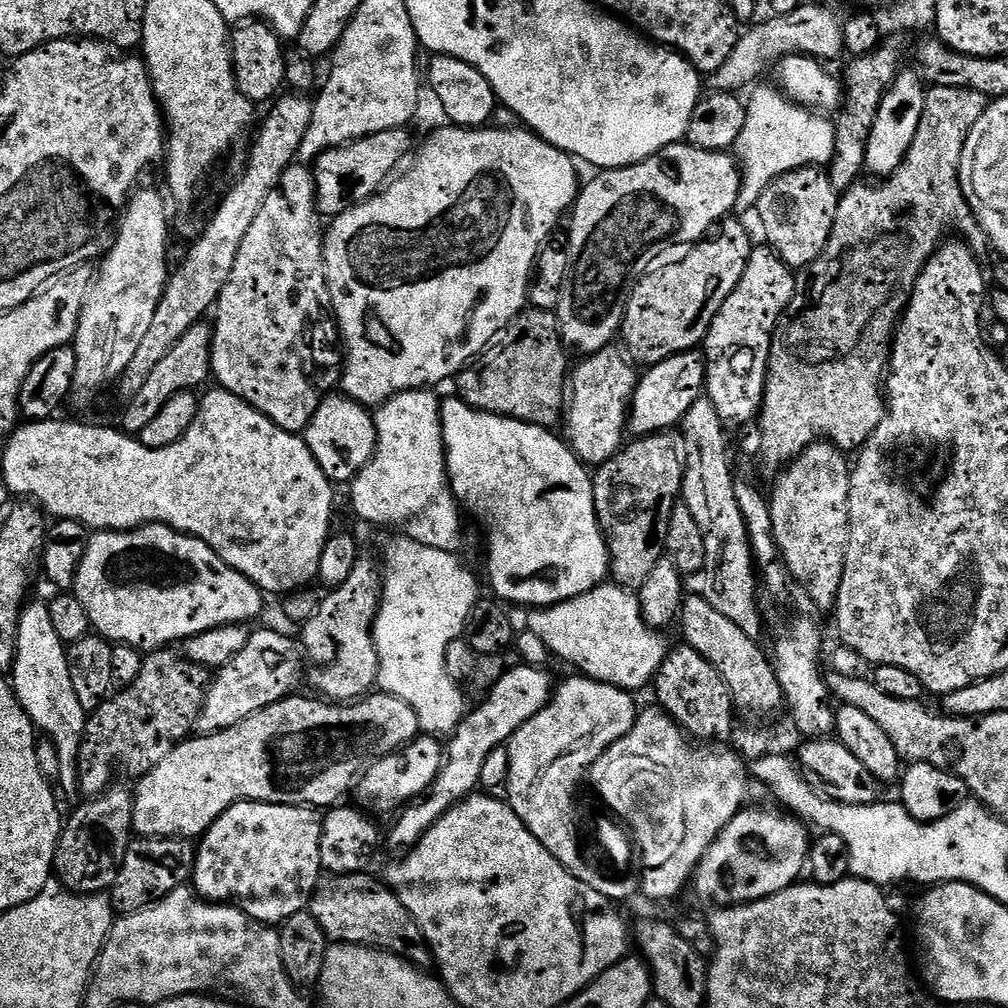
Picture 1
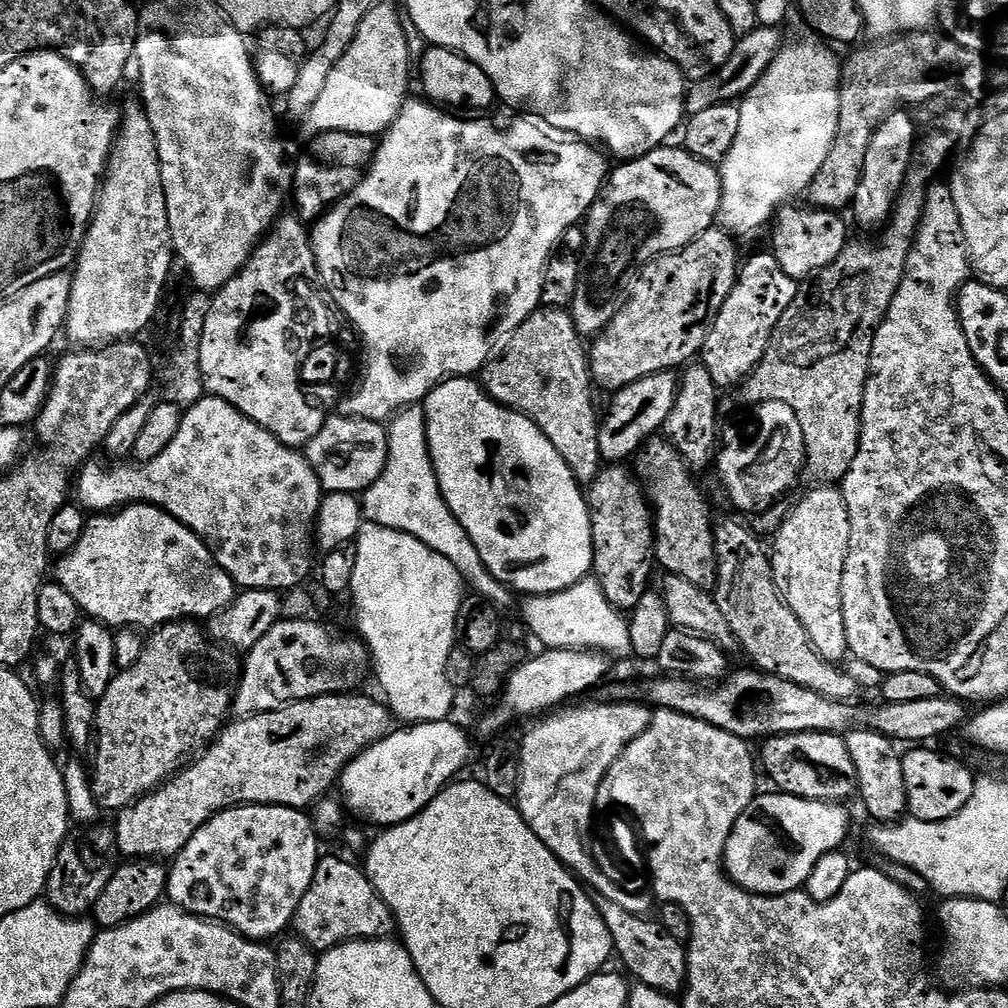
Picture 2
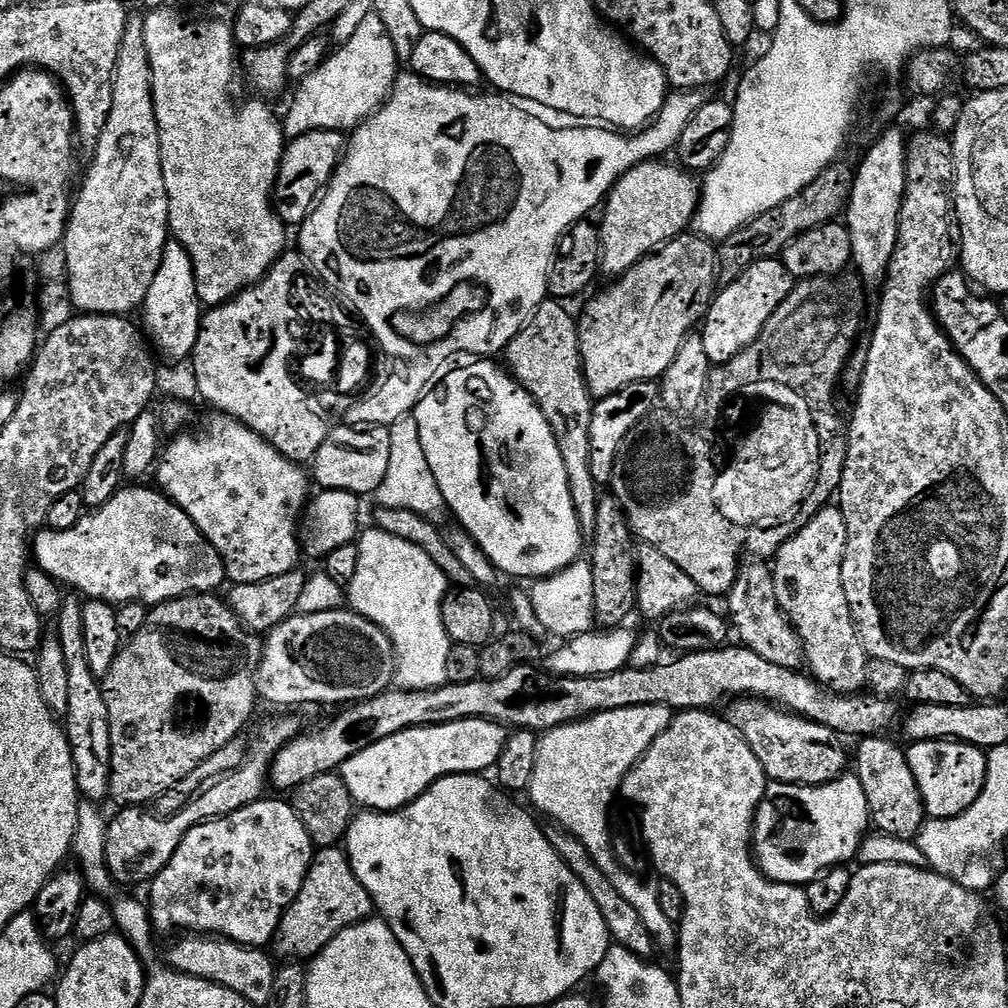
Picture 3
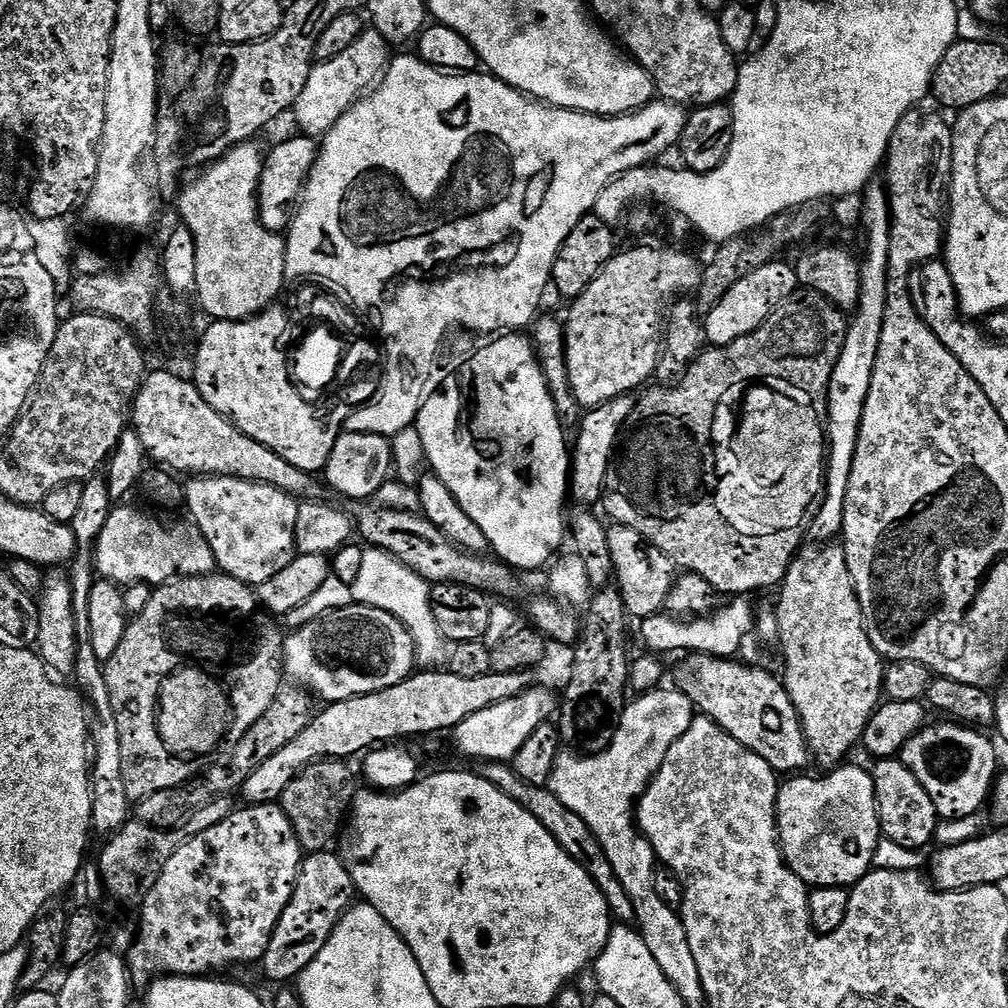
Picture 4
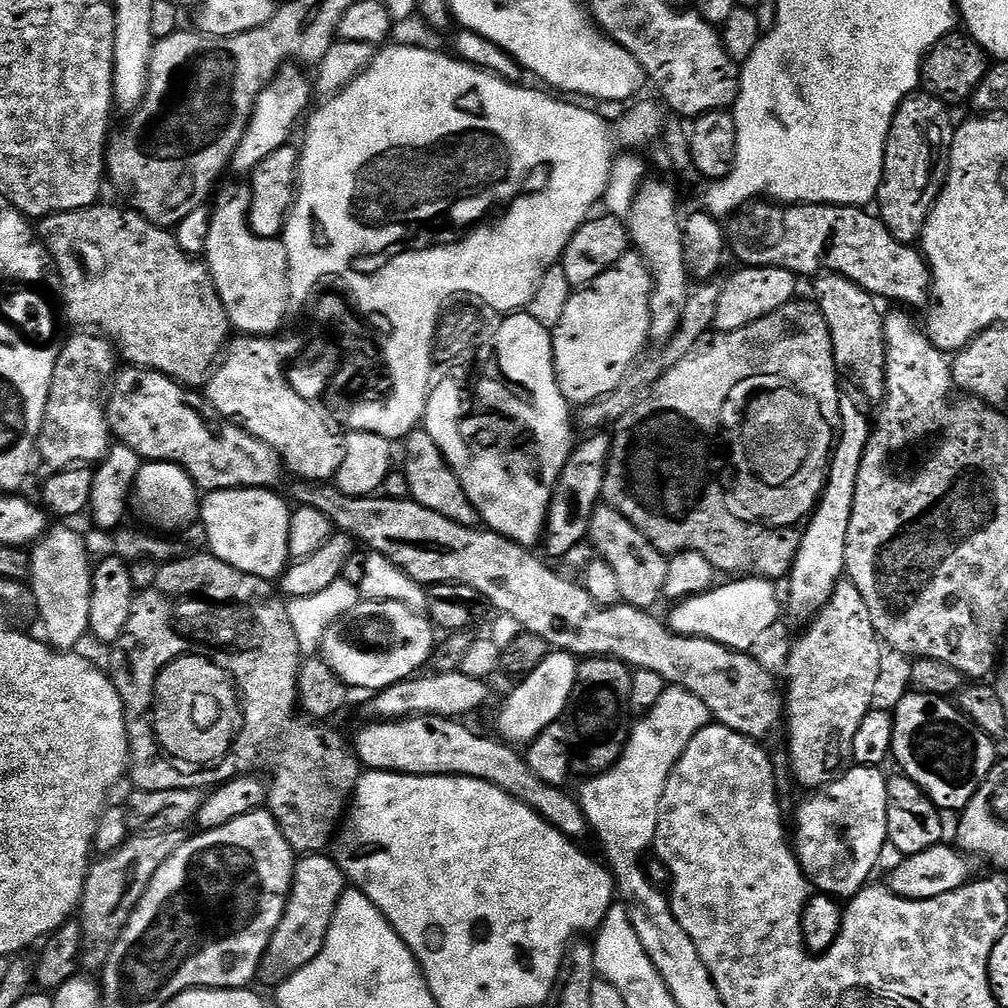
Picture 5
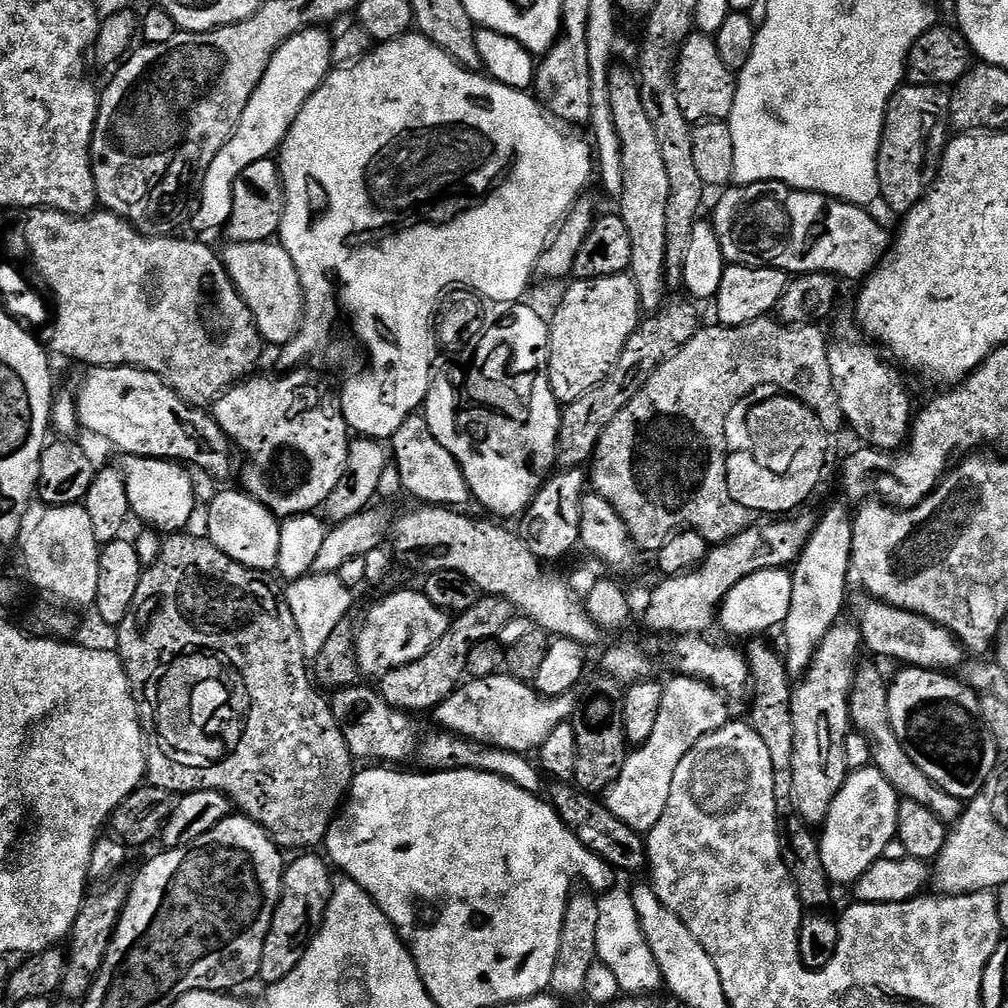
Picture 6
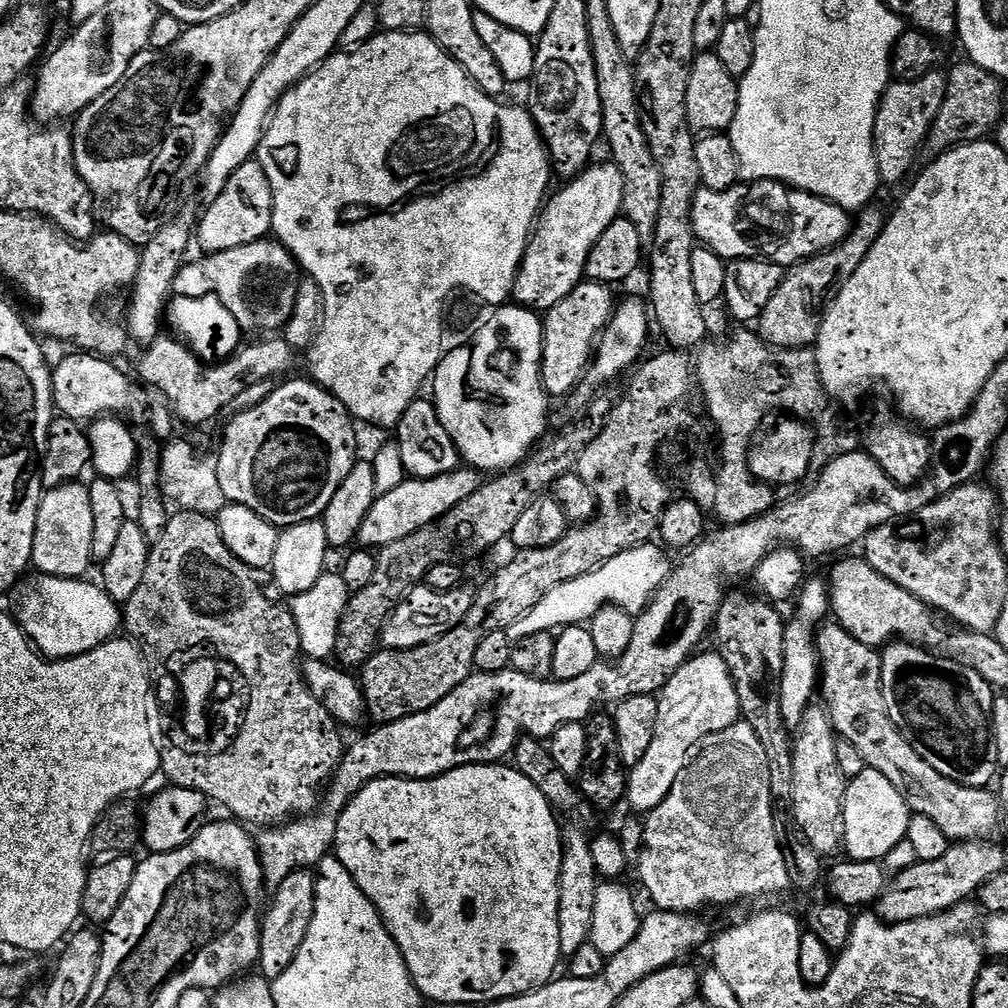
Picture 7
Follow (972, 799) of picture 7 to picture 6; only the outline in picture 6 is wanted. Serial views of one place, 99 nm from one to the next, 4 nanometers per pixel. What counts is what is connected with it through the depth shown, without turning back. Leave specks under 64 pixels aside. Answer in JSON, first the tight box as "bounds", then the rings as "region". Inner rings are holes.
{"bounds":[848,663,962,822],"region":[[[861,663],[856,669],[856,676],[852,680],[852,696],[848,700],[848,710],[850,713],[850,724],[855,731],[860,732],[870,742],[872,751],[872,764],[894,786],[896,795],[914,802],[922,802],[926,810],[930,810],[945,822],[955,822],[960,819],[962,802],[946,790],[942,790],[914,762],[910,762],[910,754],[898,742],[894,730],[888,721],[888,687],[886,677],[878,672],[875,663]]]}

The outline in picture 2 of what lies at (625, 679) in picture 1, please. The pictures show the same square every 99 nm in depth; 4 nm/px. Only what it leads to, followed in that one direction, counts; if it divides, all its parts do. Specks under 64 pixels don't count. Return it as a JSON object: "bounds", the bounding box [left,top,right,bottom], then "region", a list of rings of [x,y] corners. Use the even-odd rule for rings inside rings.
{"bounds":[520,576,632,656],"region":[[[587,576],[564,591],[528,596],[520,604],[521,619],[529,633],[549,648],[587,648],[607,655],[624,656],[632,652],[629,619],[606,597],[594,576]]]}

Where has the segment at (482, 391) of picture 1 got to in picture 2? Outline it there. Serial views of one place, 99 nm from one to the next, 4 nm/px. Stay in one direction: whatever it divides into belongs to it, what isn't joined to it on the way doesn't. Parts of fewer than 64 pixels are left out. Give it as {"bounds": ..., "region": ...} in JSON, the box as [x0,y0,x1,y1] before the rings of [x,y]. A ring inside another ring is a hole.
{"bounds":[482,306,601,486],"region":[[[541,306],[508,335],[482,369],[483,387],[489,396],[508,408],[529,416],[571,466],[576,481],[587,486],[598,478],[601,413],[592,401],[594,381],[590,352],[580,335],[571,311]]]}

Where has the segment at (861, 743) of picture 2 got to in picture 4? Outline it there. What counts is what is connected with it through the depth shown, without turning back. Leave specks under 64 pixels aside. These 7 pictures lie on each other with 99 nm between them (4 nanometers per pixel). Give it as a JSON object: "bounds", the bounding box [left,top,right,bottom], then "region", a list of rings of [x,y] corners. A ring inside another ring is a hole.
{"bounds":[870,758,938,849],"region":[[[898,758],[876,760],[873,765],[870,771],[883,839],[898,842],[898,846],[927,849],[927,844],[935,841],[938,817],[934,802],[930,802],[930,794],[926,794],[926,786],[922,786],[922,782],[918,782],[918,778],[914,778],[914,774]]]}

